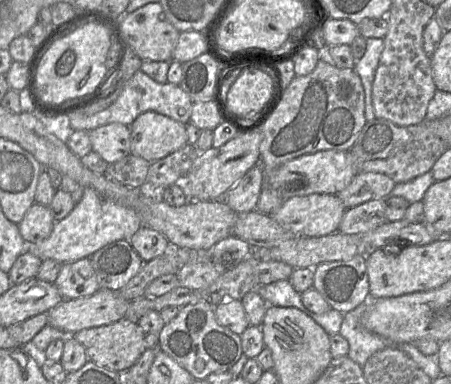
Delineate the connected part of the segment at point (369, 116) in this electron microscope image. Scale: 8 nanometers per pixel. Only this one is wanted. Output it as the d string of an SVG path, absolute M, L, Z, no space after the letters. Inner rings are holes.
M384 38L366 39L366 52L354 65L354 70L359 75L364 89L364 111L367 122L376 119L372 102L372 89L383 49Z

